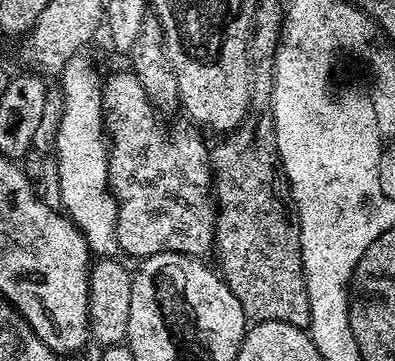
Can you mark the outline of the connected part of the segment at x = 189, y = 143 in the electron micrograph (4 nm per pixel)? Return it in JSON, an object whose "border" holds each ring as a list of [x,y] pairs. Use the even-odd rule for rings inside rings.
{"border":[[[136,75],[107,76],[102,94],[110,136],[108,186],[116,198],[116,236],[121,252],[133,255],[136,261],[163,251],[193,257],[209,254],[216,241],[216,209],[205,136],[191,126],[176,127],[168,133]]]}

